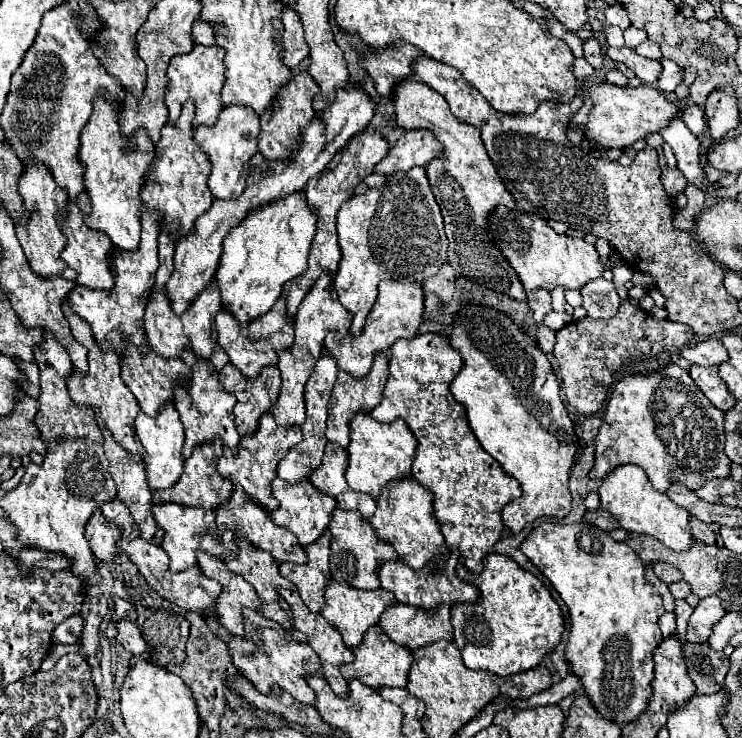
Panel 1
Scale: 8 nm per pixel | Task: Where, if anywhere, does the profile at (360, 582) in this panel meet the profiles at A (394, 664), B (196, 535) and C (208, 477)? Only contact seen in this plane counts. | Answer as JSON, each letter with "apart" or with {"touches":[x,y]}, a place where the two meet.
{"A":"apart","B":"apart","C":"apart"}

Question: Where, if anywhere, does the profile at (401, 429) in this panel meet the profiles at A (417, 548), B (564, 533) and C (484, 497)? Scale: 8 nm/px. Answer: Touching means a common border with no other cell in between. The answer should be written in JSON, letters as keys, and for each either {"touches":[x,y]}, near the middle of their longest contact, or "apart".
{"A":{"touches":[390,481]},"B":"apart","C":{"touches":[408,427]}}

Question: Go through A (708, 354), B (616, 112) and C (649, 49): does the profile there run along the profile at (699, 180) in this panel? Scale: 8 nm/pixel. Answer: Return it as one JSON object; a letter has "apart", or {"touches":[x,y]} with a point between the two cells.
{"A":"apart","B":{"touches":[669,123]},"C":"apart"}

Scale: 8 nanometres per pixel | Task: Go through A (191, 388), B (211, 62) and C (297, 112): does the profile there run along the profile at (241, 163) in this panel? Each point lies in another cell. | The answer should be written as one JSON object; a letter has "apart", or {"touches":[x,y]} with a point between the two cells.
{"A":"apart","B":{"touches":[213,123]},"C":{"touches":[258,132]}}

